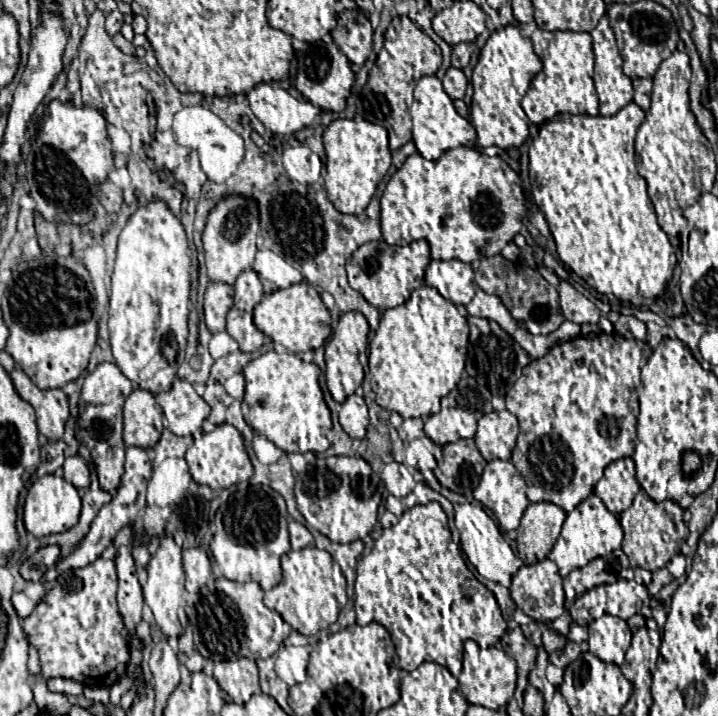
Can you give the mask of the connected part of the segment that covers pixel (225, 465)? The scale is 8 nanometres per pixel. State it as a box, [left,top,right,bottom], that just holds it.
[186,425,254,491]

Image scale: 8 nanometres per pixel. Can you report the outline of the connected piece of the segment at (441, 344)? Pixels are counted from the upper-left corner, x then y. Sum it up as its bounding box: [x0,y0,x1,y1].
[368,287,468,419]

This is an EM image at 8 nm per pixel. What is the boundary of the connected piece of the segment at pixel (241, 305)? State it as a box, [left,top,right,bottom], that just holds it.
[234,271,262,313]

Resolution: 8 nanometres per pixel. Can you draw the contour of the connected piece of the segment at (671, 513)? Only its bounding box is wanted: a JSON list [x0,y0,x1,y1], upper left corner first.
[620,491,688,571]

